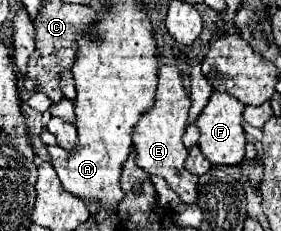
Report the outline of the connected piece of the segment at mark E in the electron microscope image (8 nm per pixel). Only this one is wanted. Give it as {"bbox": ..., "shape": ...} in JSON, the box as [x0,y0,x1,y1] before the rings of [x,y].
{"bbox":[132,66,198,204],"shape":[[[162,66],[158,72],[158,90],[156,90],[154,106],[146,110],[142,118],[136,122],[132,140],[136,148],[136,164],[148,174],[162,176],[184,204],[194,204],[198,198],[198,176],[190,174],[184,168],[188,150],[182,144],[182,134],[188,126],[188,110],[190,110],[190,102],[178,68]]]}

